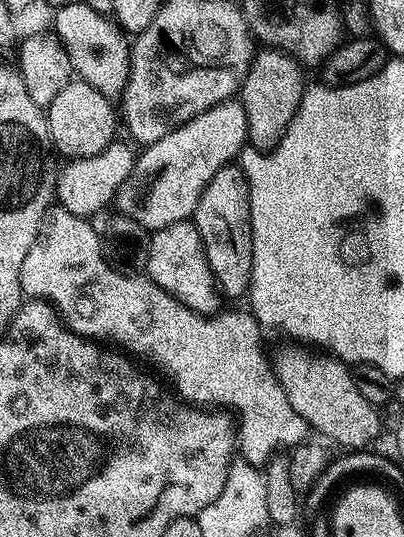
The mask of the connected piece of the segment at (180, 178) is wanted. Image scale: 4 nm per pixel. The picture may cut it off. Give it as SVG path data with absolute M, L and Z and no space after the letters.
M231 98L196 114L180 127L164 134L164 138L145 145L134 161L132 174L122 187L120 196L126 201L123 202L121 211L147 230L157 230L164 226L172 226L181 220L190 220L200 202L200 194L204 194L204 186L212 182L218 170L235 163L241 157L243 148L248 144L247 130L248 118L244 114L241 99Z

